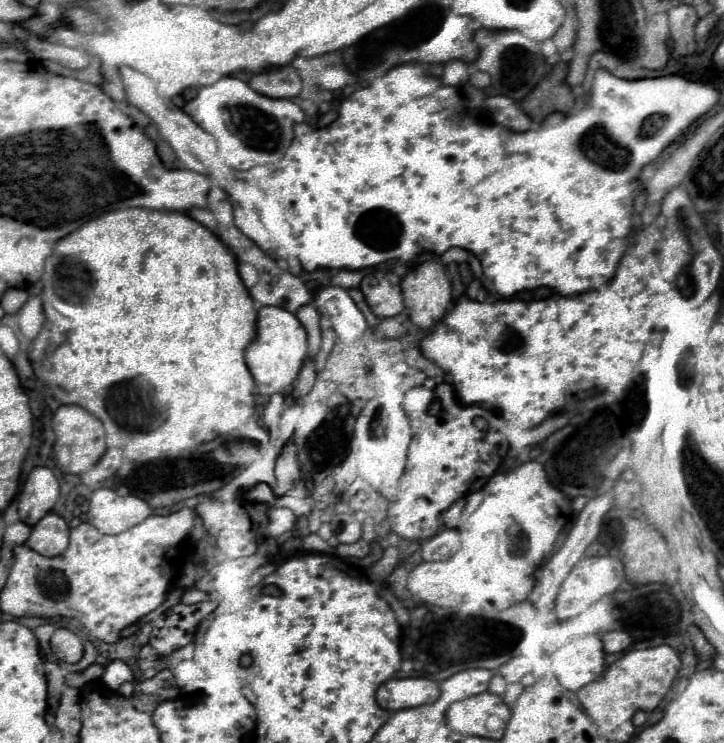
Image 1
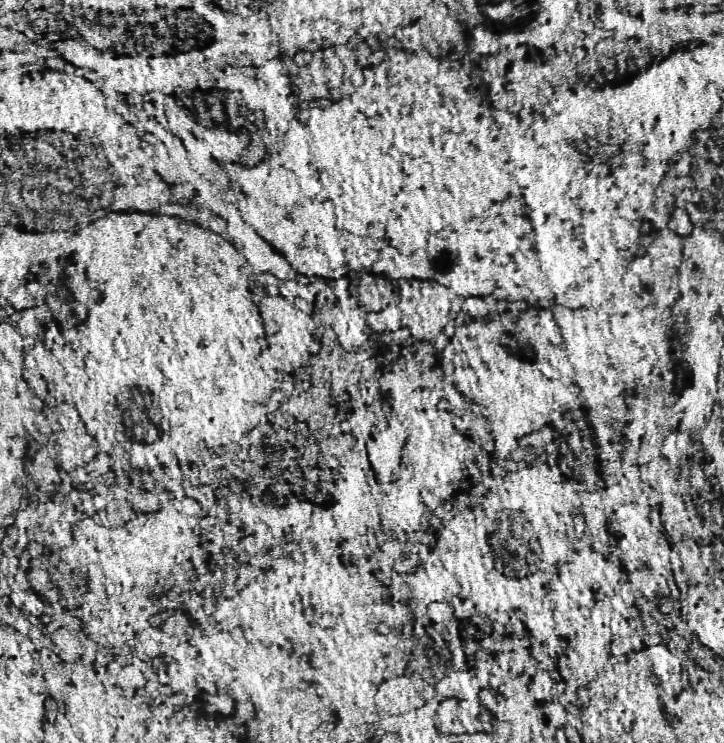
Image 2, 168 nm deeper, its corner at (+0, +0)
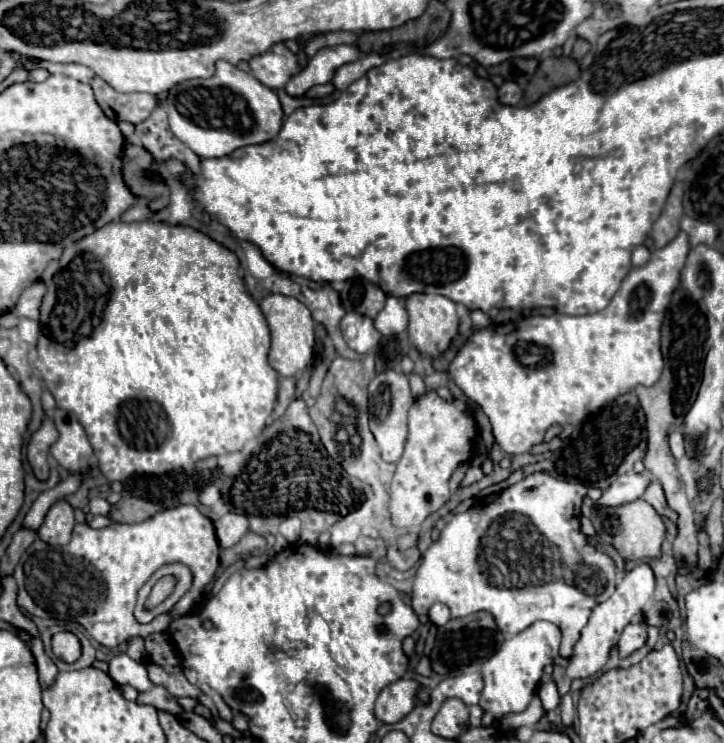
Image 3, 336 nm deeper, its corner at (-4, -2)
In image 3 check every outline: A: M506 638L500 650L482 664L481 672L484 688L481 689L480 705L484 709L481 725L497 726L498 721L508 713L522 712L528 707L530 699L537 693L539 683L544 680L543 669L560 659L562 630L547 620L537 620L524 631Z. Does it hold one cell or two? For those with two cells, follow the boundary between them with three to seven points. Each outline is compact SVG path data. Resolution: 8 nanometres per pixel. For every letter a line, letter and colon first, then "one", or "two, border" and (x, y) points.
A: one

